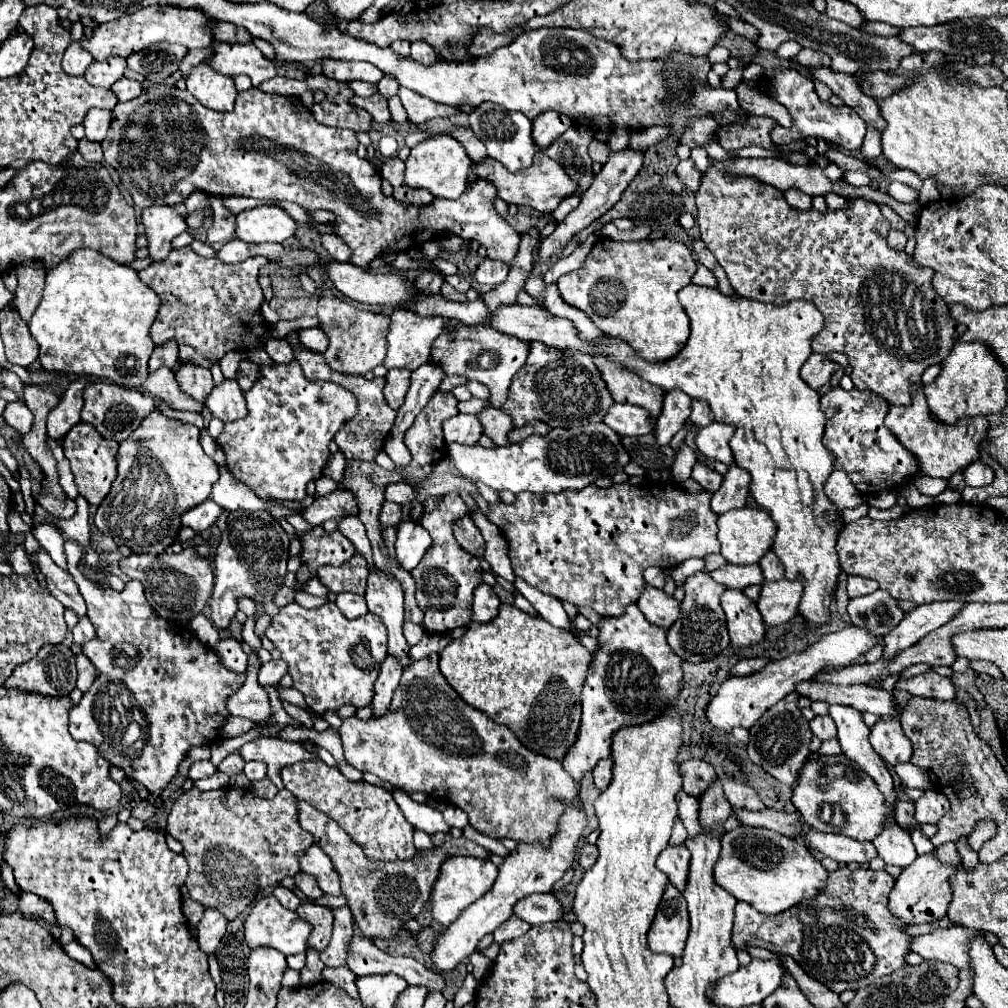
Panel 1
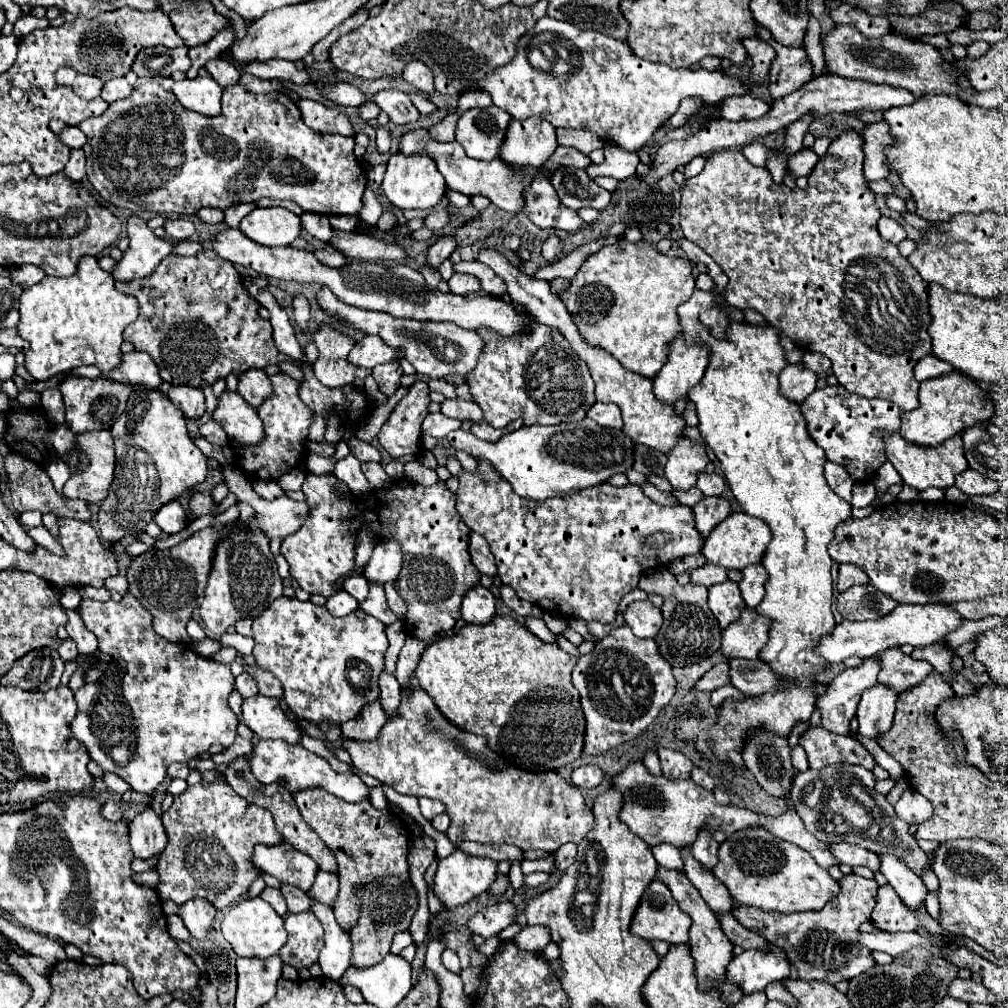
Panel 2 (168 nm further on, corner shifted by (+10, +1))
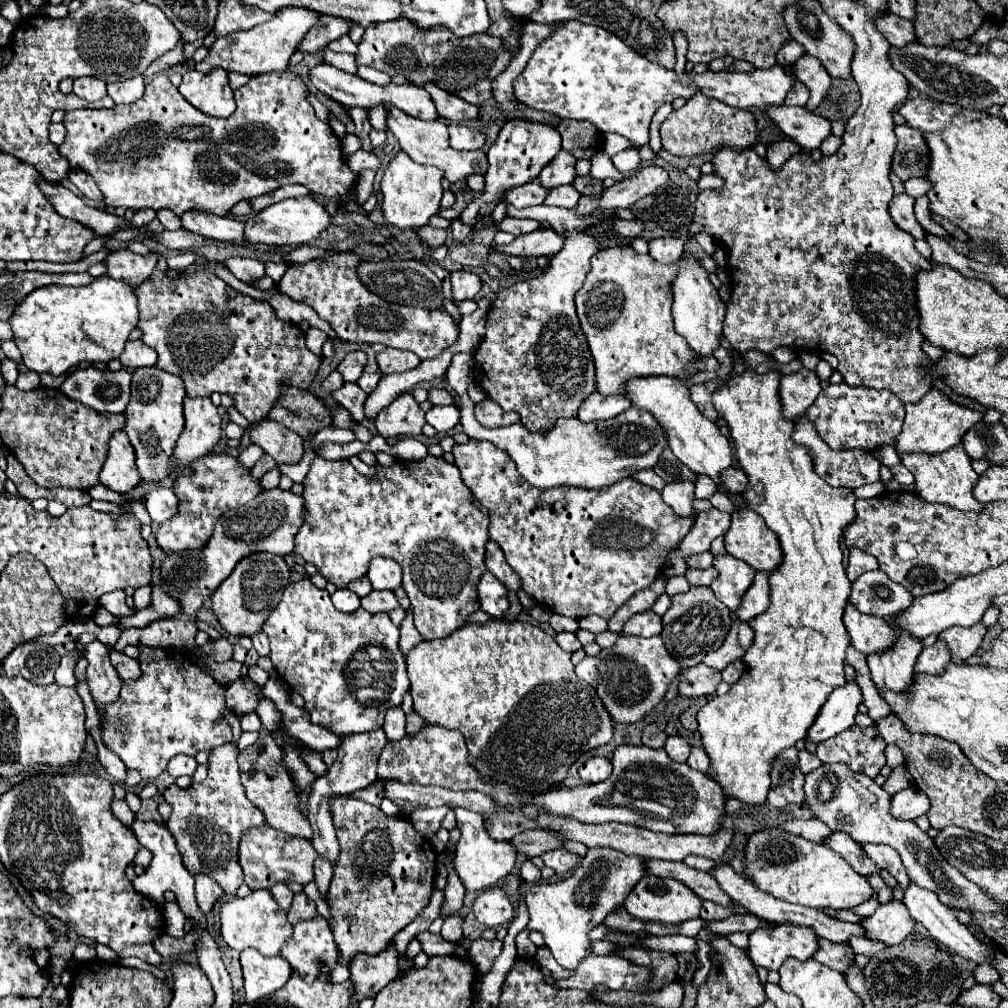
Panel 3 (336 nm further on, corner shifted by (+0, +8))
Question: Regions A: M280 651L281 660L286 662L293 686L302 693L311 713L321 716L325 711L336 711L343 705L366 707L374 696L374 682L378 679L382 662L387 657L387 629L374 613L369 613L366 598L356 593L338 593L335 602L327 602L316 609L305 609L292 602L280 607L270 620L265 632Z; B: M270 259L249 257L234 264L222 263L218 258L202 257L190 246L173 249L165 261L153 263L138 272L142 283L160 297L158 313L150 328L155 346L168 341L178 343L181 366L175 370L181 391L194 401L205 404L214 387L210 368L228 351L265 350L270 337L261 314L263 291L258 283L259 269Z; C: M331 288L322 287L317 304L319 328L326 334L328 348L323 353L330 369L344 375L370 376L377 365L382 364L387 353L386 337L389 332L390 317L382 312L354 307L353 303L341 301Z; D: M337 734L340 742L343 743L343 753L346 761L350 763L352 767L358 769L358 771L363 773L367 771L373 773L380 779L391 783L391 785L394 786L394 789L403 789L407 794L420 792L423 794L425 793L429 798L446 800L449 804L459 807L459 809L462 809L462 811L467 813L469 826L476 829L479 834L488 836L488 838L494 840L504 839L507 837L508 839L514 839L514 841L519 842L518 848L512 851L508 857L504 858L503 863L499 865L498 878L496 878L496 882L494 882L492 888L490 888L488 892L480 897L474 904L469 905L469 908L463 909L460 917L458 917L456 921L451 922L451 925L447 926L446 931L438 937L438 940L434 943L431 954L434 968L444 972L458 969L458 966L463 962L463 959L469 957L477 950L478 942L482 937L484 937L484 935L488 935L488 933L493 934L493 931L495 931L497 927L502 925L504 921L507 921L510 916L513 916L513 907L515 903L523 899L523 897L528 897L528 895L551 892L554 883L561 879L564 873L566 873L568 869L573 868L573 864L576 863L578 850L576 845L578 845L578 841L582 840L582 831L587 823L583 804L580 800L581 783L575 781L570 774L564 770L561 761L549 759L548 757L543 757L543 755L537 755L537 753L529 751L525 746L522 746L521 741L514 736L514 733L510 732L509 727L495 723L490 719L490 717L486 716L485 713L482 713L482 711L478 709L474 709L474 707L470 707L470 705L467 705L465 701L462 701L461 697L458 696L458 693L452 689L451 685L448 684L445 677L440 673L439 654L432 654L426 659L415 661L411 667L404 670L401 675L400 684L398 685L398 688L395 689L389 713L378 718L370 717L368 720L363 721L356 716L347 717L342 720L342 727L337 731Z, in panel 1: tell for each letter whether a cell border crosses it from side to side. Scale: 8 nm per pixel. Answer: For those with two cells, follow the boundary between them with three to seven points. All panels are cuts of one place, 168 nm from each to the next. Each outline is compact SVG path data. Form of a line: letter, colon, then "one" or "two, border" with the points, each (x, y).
A: two, border (335, 601), (337, 608), (347, 618), (356, 618), (366, 612), (368, 613)
B: two, border (181, 364), (191, 362), (209, 370)
C: one
D: two, border (582, 810), (567, 805), (558, 818), (557, 831), (546, 845), (539, 841), (519, 842)

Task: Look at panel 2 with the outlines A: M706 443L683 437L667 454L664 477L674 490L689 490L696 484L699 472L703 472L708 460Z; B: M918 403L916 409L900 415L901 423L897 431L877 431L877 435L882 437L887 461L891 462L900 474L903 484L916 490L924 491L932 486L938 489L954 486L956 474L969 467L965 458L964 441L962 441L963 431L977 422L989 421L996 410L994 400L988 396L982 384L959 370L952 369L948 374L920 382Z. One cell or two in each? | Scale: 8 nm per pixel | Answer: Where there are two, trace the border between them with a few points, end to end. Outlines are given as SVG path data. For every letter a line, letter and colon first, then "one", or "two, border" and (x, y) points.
A: one
B: two, border (898, 429), (899, 434), (905, 440), (930, 446), (937, 445), (958, 431), (962, 431)

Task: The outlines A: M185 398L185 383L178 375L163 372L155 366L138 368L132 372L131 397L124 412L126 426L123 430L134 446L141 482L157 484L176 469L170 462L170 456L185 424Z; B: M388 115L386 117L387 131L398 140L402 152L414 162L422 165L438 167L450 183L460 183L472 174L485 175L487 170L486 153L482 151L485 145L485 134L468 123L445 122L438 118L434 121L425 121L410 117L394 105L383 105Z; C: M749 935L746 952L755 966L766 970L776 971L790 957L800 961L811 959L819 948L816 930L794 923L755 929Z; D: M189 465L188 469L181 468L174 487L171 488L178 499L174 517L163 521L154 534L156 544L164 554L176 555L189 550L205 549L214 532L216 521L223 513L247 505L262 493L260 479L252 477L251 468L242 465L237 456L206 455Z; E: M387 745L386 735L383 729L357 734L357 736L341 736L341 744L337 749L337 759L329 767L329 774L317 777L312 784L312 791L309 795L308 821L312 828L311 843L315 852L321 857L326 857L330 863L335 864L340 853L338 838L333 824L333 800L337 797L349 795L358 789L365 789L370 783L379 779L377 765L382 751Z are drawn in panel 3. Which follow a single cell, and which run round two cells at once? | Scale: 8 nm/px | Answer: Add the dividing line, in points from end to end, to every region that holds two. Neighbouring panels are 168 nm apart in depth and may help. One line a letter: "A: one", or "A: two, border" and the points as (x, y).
A: one
B: two, border (448, 123), (446, 125), (446, 133), (451, 147), (456, 149), (479, 148), (481, 150)
C: one
D: one
E: one

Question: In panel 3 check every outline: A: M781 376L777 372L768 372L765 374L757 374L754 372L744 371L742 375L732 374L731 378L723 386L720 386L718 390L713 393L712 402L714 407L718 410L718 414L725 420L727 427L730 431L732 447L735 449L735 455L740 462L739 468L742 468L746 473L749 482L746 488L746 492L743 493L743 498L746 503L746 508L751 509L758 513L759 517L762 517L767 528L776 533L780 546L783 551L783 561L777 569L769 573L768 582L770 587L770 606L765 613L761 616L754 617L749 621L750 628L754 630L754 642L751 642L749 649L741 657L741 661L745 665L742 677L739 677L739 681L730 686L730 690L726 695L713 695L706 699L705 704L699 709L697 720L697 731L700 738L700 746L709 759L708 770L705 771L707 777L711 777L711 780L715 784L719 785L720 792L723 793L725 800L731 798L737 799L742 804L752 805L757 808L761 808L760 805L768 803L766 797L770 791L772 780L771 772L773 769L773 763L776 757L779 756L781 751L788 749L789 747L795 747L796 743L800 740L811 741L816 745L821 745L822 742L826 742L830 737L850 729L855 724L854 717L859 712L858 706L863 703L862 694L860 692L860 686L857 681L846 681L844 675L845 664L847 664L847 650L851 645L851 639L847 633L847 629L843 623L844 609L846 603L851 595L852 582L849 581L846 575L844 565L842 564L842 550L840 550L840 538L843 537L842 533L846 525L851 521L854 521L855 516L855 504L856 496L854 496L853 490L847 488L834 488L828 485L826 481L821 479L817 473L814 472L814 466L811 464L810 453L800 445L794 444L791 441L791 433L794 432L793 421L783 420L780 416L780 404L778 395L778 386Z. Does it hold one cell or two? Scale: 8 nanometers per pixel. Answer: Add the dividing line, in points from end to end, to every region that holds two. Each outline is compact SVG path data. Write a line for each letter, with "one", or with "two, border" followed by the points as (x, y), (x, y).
A: two, border (847, 681), (838, 686), (827, 697), (809, 726), (804, 737), (805, 739)

